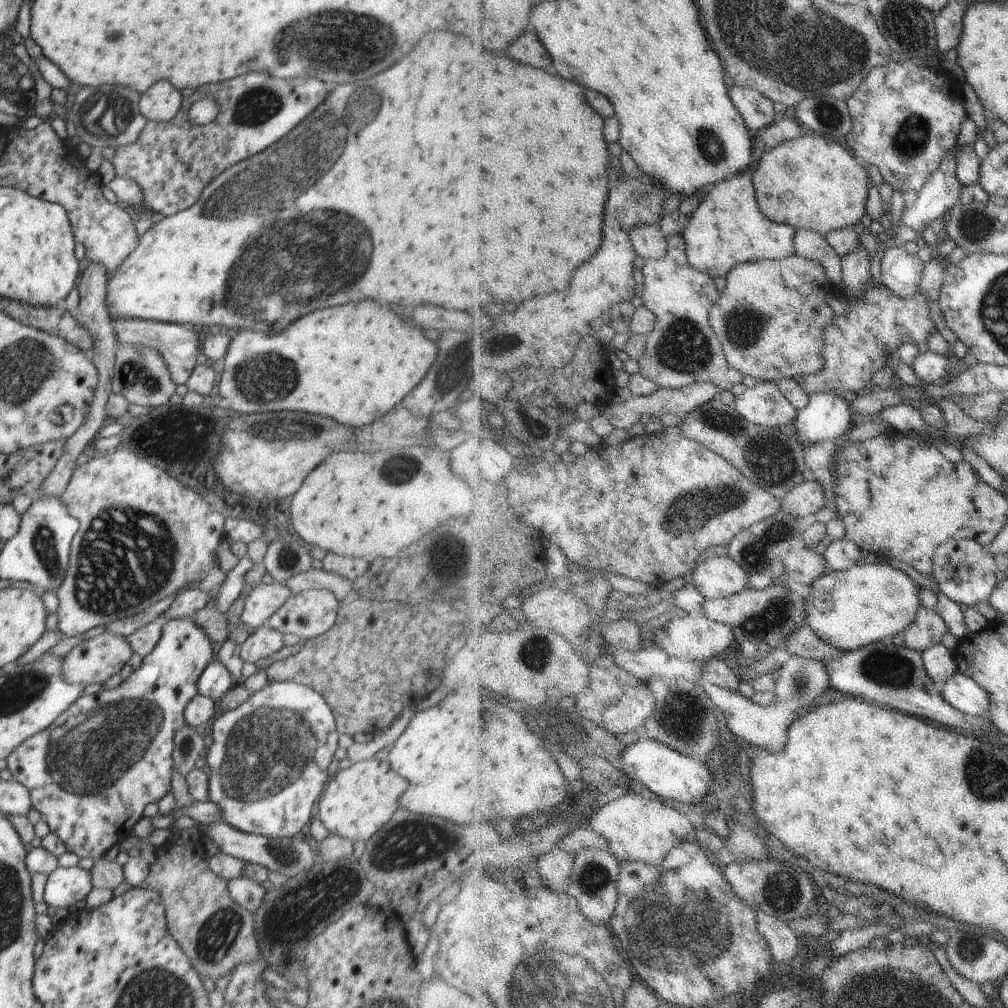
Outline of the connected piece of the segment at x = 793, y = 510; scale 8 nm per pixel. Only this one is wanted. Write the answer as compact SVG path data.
M806 481L784 501L782 511L798 518L812 517L826 506L826 490L818 481Z

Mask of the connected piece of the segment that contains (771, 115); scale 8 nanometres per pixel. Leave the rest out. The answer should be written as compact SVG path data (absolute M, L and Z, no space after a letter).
M735 85L731 95L747 120L748 128L756 133L763 133L781 117L776 113L776 101L755 88Z

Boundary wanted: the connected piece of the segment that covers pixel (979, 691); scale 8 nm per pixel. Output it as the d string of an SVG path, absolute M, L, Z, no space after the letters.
M957 672L939 689L941 697L956 710L976 716L988 714L990 696L972 678Z

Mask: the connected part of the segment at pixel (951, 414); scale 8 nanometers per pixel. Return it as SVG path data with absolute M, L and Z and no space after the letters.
M951 397L942 398L937 404L944 412L944 419L952 436L968 438L971 434L996 434L996 426L989 421L974 420L966 415L962 409L954 404Z

